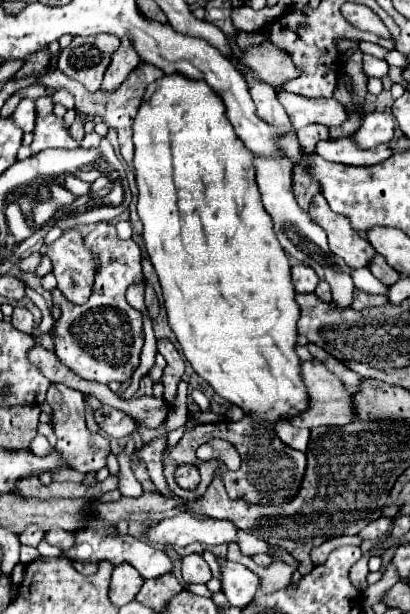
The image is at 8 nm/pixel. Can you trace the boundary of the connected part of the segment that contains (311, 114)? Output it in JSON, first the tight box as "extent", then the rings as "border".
{"extent":[278,91,346,129],"border":[[[280,91],[278,101],[286,109],[290,123],[296,129],[310,125],[310,123],[334,127],[334,125],[340,125],[342,121],[346,121],[346,109],[334,97],[330,97],[330,99],[308,99],[302,95]]]}

